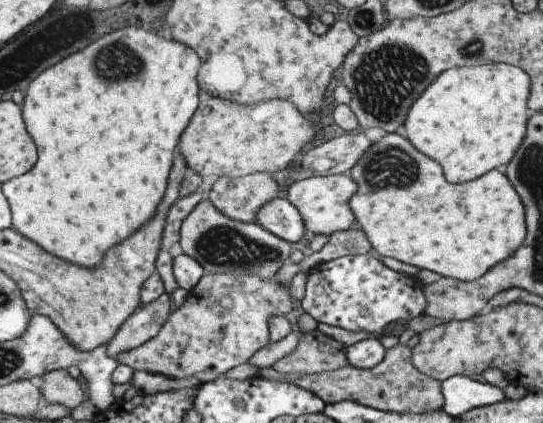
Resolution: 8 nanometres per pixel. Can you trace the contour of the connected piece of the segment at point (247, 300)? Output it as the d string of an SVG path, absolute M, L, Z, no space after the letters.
M204 273L204 275L197 281L197 284L195 284L195 286L190 291L188 291L186 300L181 304L181 306L169 314L167 320L164 322L164 325L161 326L161 328L149 340L146 340L143 344L141 344L141 346L128 350L127 352L121 353L115 357L117 364L125 364L125 366L129 366L129 368L132 368L132 370L160 374L176 379L195 377L196 379L199 379L200 382L206 383L207 381L217 379L225 371L233 368L233 366L243 364L243 362L248 362L249 357L255 351L263 348L263 346L265 346L265 344L267 344L269 341L267 326L268 318L271 315L282 315L293 310L291 307L291 300L289 300L291 298L288 294L289 286L279 288L279 286L277 286L277 282L275 282L274 277L275 275L268 281L265 281L264 279L257 278L256 276L236 277L233 274Z

